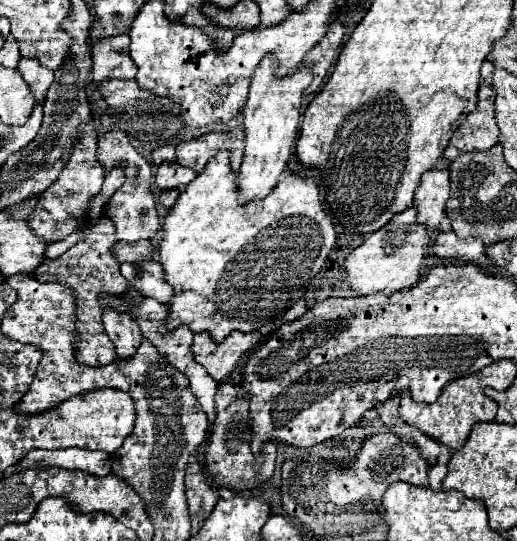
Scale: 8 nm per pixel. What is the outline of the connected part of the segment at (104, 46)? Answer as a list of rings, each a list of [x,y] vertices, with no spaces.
[[[113,36],[101,40],[93,48],[93,82],[103,82],[107,78],[133,78],[137,66],[129,58],[129,36]]]

